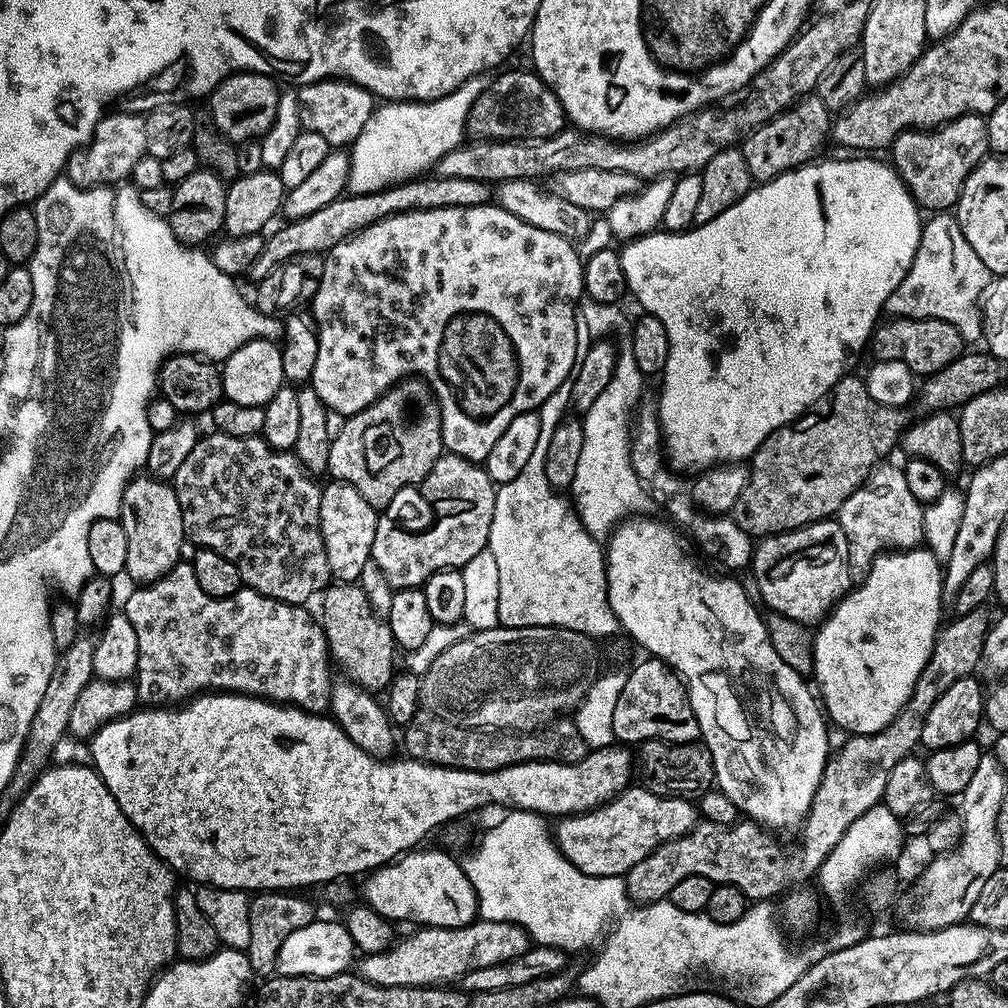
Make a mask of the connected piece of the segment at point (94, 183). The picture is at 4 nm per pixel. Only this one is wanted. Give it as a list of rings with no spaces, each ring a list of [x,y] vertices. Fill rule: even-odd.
[[[109,111],[94,126],[92,139],[83,148],[70,154],[66,178],[79,188],[102,188],[115,186],[131,177],[138,158],[148,155],[146,150],[146,126],[144,116],[132,112]]]

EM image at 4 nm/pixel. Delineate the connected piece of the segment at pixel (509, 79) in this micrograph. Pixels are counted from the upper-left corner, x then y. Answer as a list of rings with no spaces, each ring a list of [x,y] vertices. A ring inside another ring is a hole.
[[[517,70],[501,71],[493,84],[485,87],[474,106],[470,106],[468,126],[469,137],[478,140],[523,140],[525,136],[534,138],[550,138],[558,134],[566,126],[566,117],[562,110],[562,102],[542,82],[535,72],[524,73]]]

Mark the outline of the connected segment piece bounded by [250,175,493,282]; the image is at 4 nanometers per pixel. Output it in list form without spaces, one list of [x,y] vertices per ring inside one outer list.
[[[433,175],[413,178],[378,192],[357,196],[345,194],[339,200],[330,202],[330,206],[314,210],[314,214],[306,218],[287,221],[283,225],[285,228],[278,229],[272,237],[269,235],[262,254],[258,254],[258,258],[252,263],[250,276],[253,276],[253,281],[258,282],[290,258],[302,254],[326,254],[331,248],[338,246],[338,242],[348,240],[354,234],[366,230],[366,226],[374,226],[374,222],[382,222],[391,216],[435,208],[473,208],[489,203],[493,199],[492,192],[489,185],[474,182],[474,178],[442,178]]]

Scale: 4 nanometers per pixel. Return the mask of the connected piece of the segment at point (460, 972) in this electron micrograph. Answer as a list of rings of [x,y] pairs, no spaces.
[[[475,919],[461,928],[417,927],[409,936],[401,935],[386,950],[361,959],[358,975],[383,988],[431,988],[459,981],[470,970],[510,962],[530,947],[528,932],[510,922]]]

